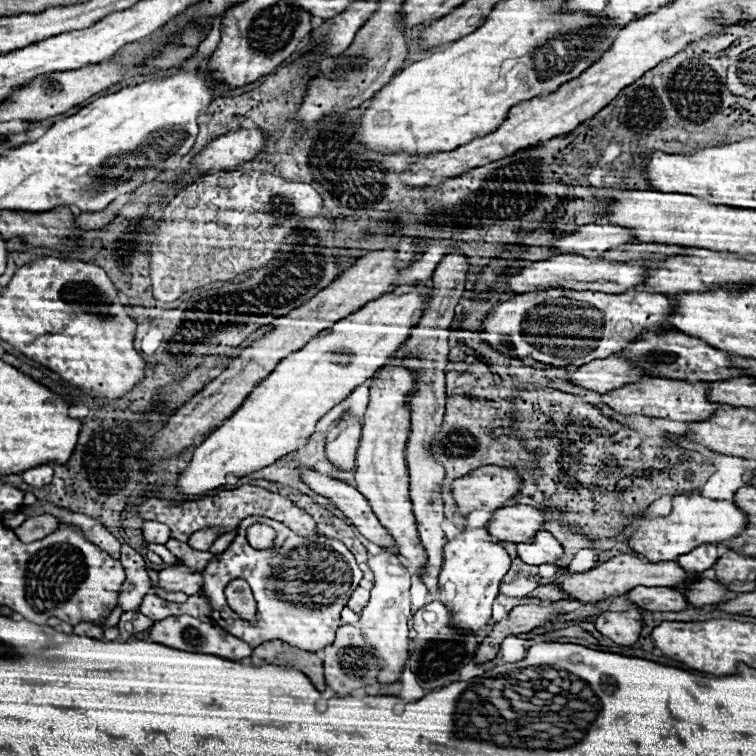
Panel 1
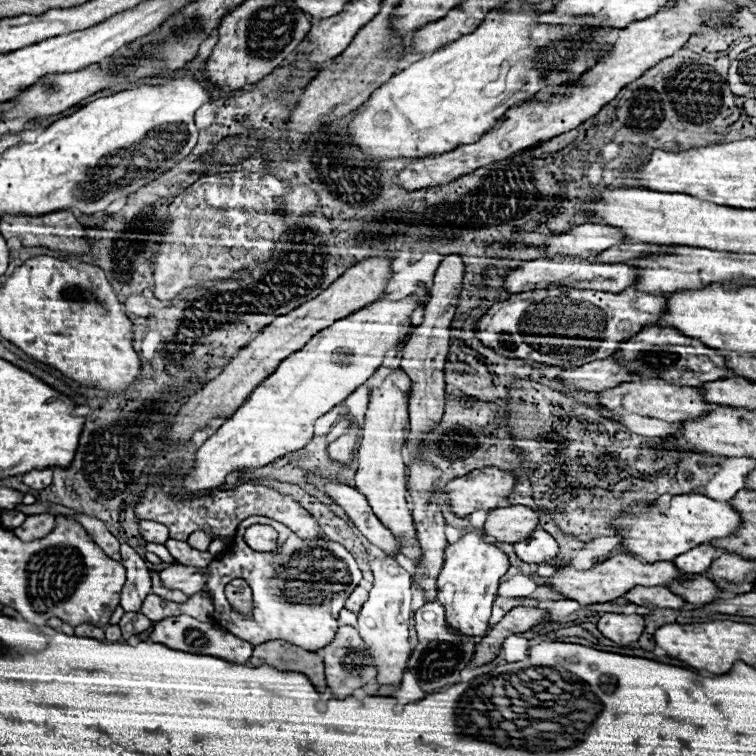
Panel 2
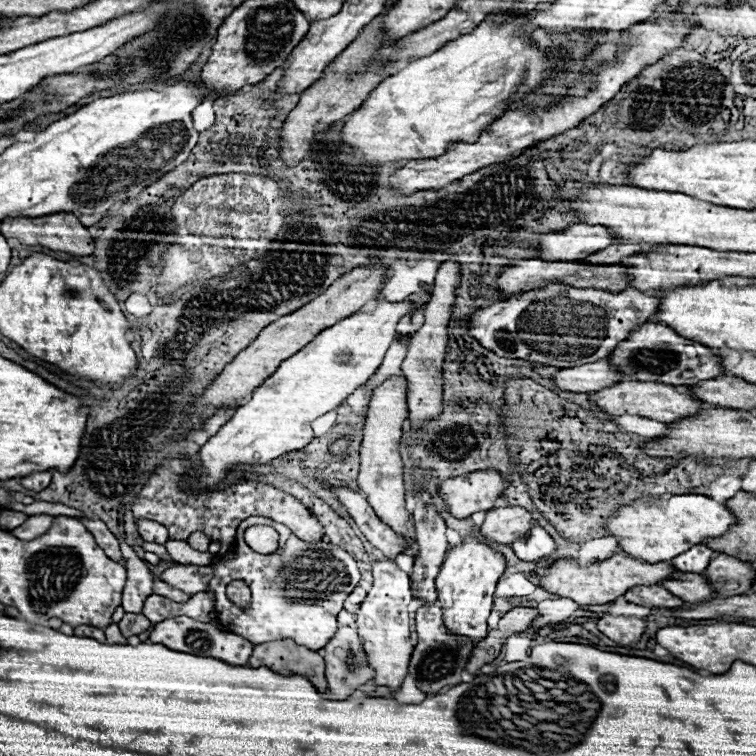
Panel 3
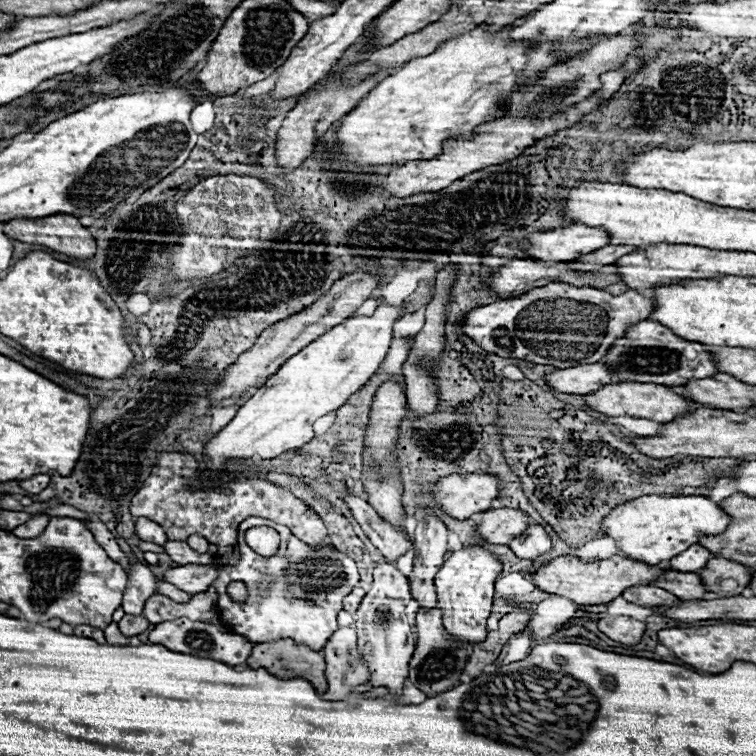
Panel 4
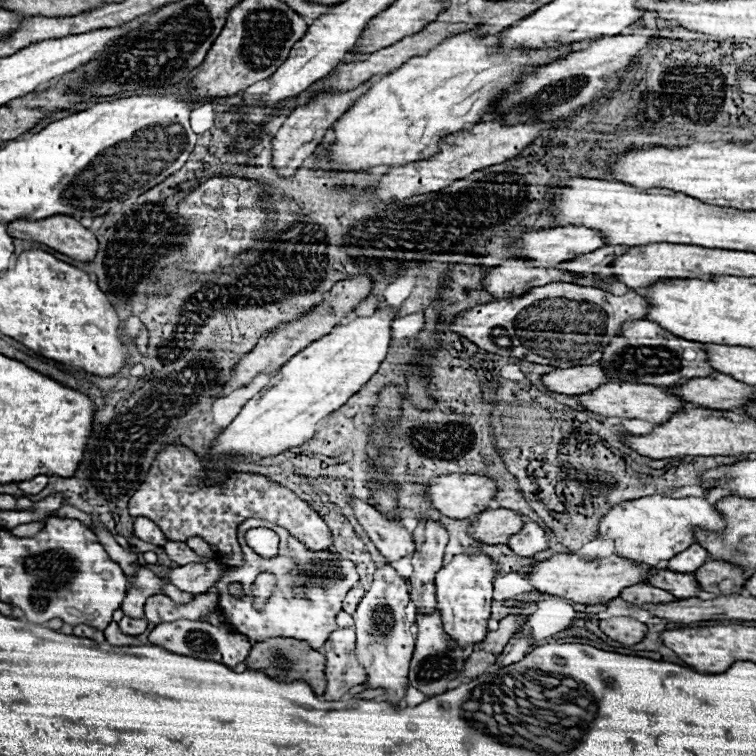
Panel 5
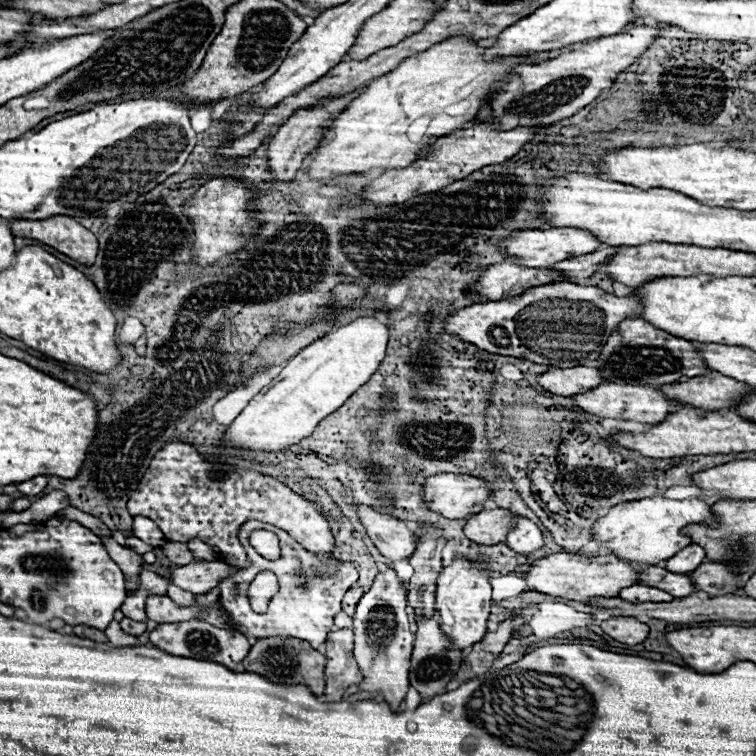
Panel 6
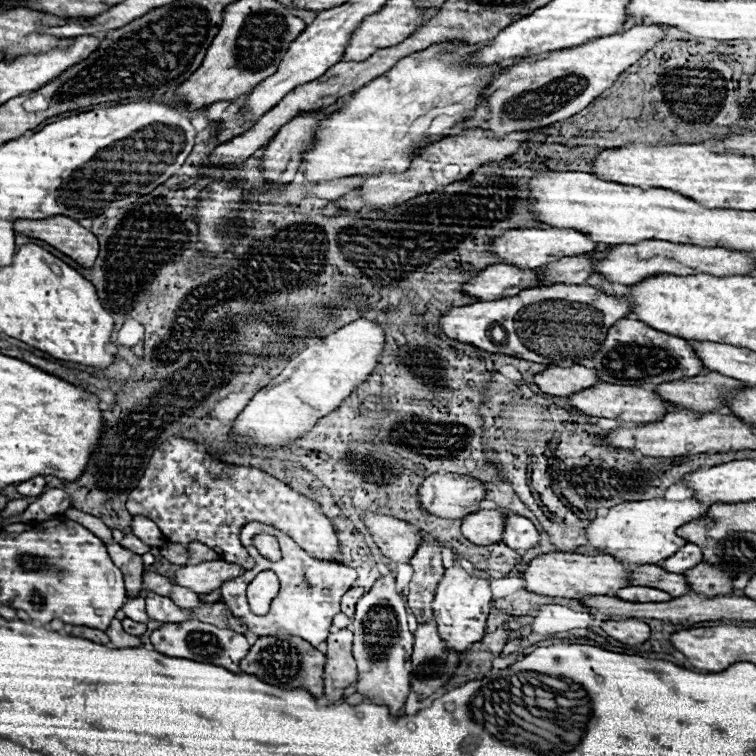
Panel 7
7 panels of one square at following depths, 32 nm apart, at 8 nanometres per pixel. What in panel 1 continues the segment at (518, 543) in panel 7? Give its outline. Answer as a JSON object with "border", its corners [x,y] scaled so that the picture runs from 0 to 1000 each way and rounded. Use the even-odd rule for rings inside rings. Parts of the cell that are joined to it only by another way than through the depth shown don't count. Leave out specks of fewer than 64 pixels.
{"border":[[[714,701],[704,717],[698,720],[685,720],[685,735],[696,746],[735,746],[746,733],[746,725],[741,717],[722,701]]]}

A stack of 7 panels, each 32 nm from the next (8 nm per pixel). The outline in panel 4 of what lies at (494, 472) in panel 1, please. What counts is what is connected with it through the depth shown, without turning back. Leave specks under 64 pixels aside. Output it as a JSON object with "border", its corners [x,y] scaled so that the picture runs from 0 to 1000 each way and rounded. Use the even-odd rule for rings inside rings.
{"border":[[[603,627],[585,632],[574,643],[574,659],[582,664],[585,675],[606,688],[622,685],[630,677],[643,677],[643,672],[651,672],[659,653],[659,630]]]}

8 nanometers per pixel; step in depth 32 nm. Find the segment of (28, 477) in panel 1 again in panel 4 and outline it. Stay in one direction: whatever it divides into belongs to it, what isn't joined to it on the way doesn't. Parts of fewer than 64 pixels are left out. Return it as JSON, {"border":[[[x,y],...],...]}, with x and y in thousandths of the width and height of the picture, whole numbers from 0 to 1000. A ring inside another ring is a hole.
{"border":[[[45,627],[42,632],[34,632],[34,635],[26,635],[26,643],[34,648],[34,651],[42,651],[42,653],[50,653],[56,651],[66,638],[66,627]]]}

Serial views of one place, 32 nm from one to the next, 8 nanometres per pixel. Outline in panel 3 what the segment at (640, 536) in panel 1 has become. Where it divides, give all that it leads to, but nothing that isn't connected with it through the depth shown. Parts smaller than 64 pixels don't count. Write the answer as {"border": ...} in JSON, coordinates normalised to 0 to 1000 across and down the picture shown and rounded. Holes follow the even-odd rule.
{"border":[[[897,653],[884,664],[873,659],[847,659],[831,669],[823,669],[812,683],[804,685],[802,701],[817,712],[817,722],[844,741],[860,746],[886,743],[899,730],[913,728],[929,714],[958,709],[974,690],[974,683],[960,672],[958,664],[947,664],[929,653]]]}

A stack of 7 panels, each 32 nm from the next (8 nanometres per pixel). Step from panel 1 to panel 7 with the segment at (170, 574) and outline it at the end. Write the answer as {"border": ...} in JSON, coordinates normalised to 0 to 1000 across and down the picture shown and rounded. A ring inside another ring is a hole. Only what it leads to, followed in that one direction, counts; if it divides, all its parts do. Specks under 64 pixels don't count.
{"border":[[[296,741],[246,746],[230,759],[230,772],[241,778],[251,778],[262,786],[278,786],[283,778],[291,778],[294,770],[320,759],[323,754],[312,746],[302,746]]]}

